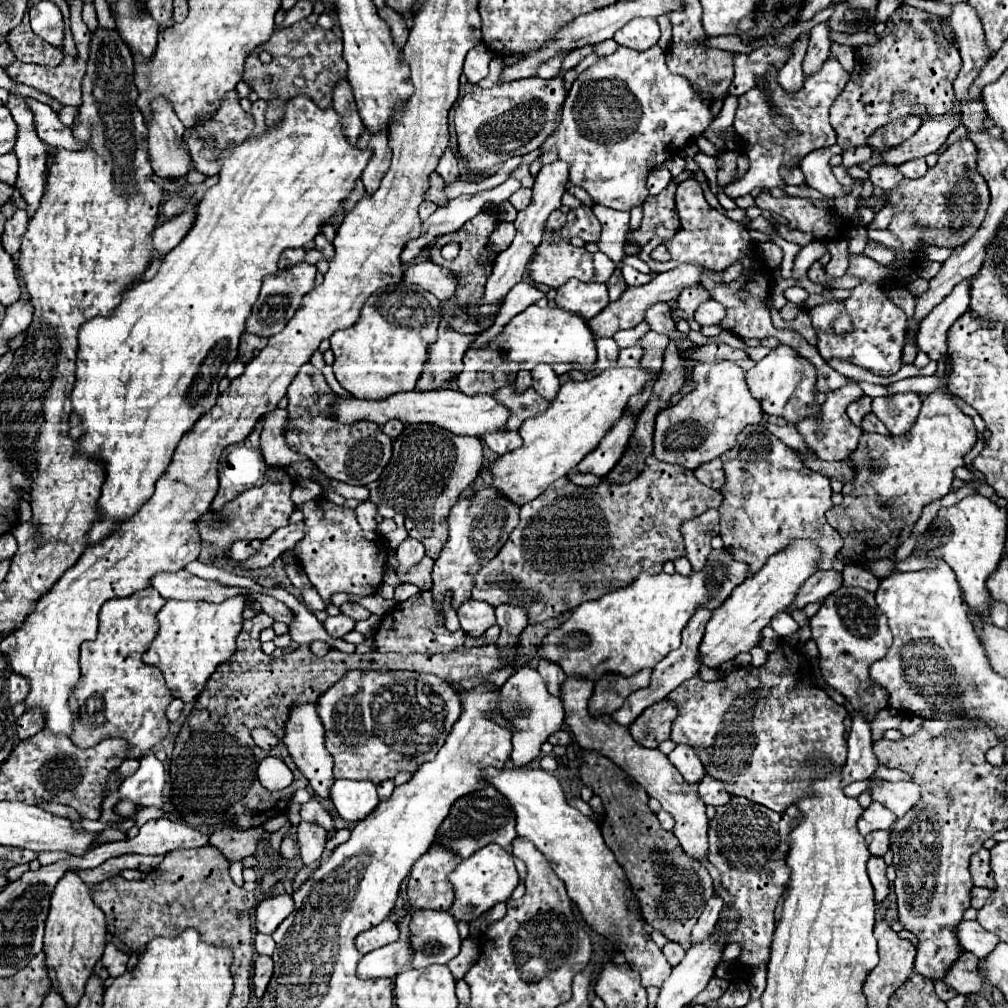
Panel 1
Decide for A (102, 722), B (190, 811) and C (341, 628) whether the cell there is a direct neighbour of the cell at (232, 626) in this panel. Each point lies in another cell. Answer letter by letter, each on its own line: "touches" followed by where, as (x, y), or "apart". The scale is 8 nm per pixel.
A: touches (148, 648)
B: touches (224, 662)
C: apart

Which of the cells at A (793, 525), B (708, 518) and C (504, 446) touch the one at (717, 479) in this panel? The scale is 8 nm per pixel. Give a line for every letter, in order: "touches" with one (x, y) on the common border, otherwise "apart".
A: touches (724, 472)
B: apart
C: apart

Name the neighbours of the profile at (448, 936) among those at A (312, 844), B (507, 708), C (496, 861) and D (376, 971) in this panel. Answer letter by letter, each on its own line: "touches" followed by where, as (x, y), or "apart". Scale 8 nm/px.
A: apart
B: apart
C: touches (452, 916)
D: touches (412, 950)

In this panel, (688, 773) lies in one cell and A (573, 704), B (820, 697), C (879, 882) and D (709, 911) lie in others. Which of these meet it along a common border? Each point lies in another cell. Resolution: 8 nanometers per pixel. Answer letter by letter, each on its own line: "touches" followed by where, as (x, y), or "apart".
A: touches (680, 772)
B: touches (696, 753)
C: apart
D: apart

